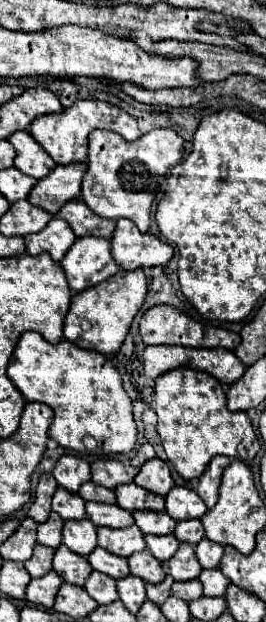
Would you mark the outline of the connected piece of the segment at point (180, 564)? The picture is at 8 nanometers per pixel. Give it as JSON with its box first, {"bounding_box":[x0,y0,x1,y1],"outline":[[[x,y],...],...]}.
{"bounding_box":[162,543,202,581],"outline":[[[180,543],[178,551],[168,561],[164,561],[162,567],[164,567],[164,573],[174,577],[174,581],[192,581],[202,571],[194,553],[194,545],[190,543]]]}

